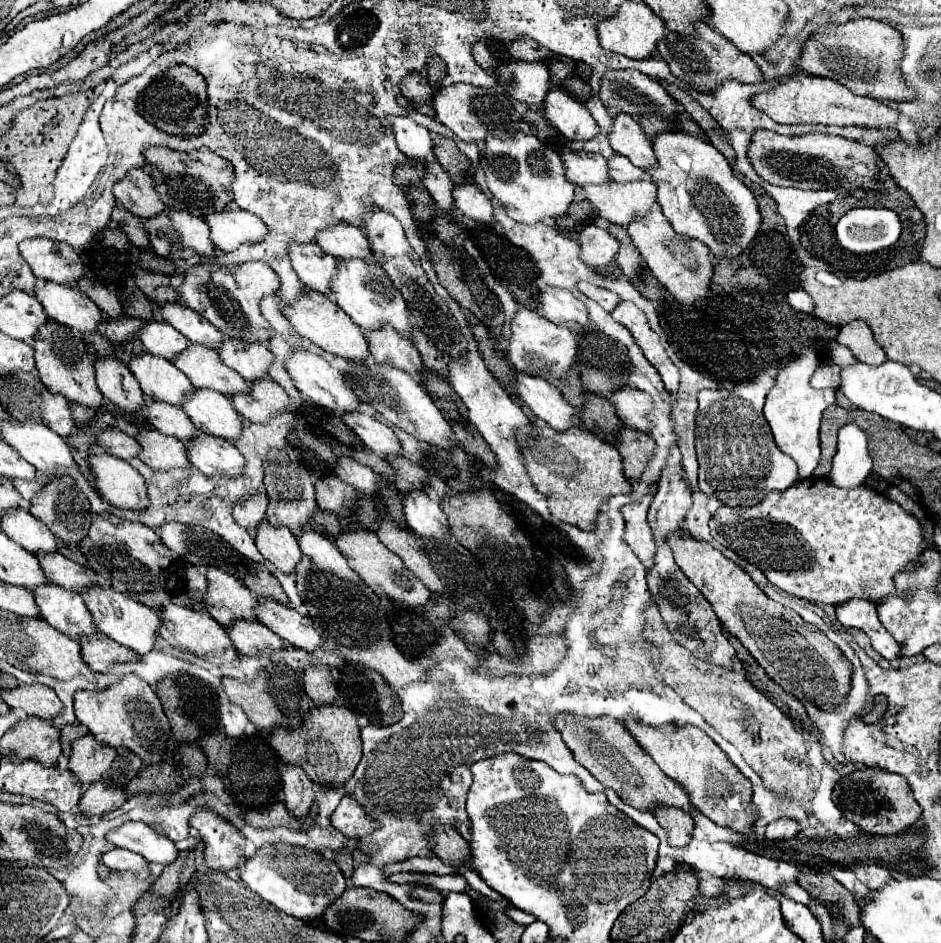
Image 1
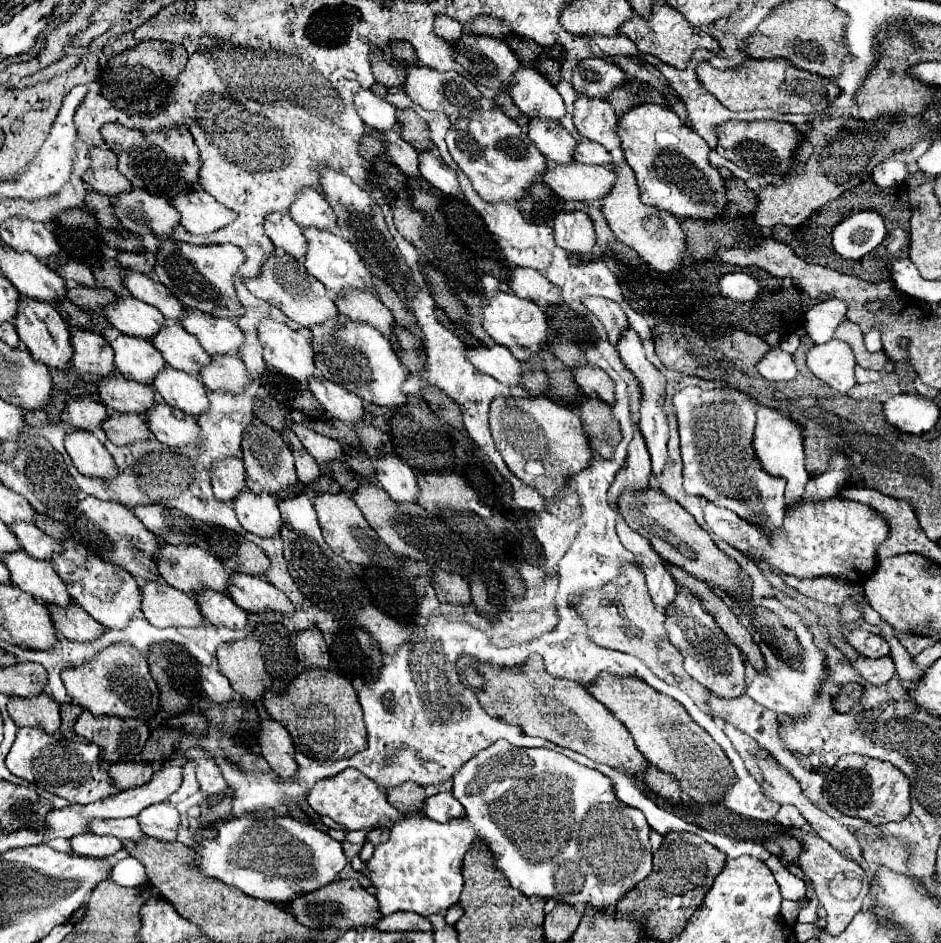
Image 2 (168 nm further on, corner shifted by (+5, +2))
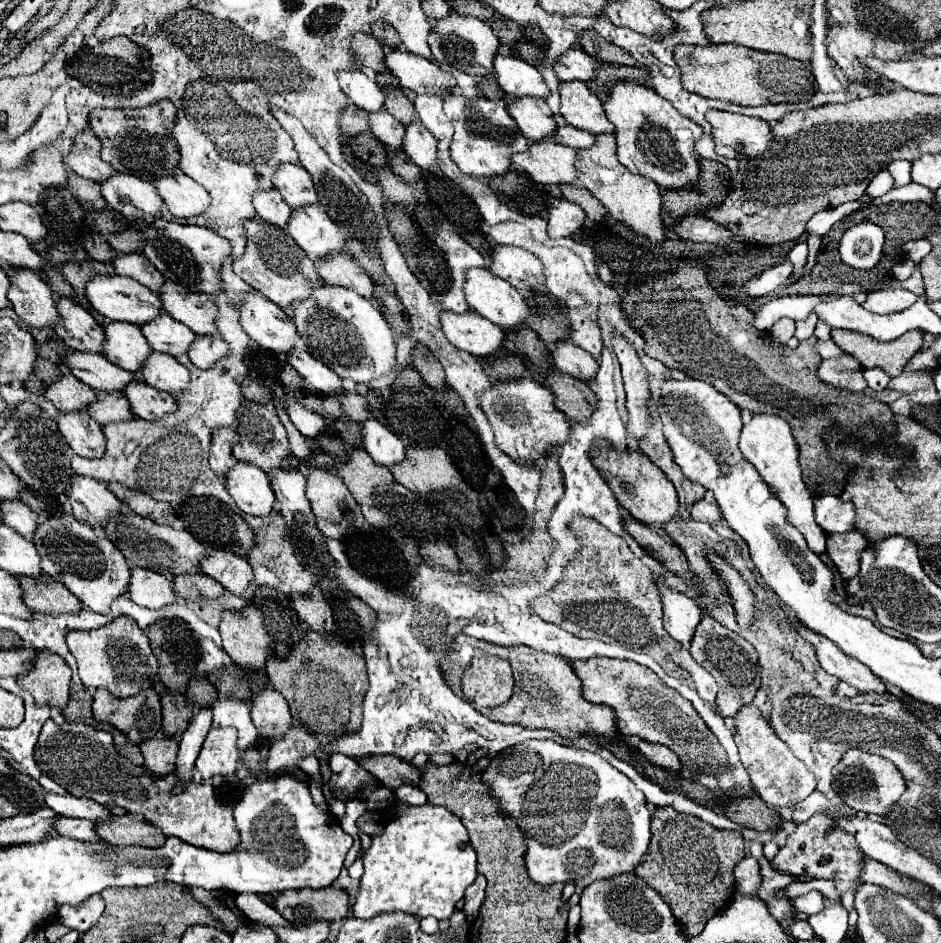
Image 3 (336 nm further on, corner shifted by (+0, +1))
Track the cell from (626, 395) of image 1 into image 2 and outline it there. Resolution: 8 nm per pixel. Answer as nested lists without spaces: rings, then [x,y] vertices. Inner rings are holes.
[[[586,364],[582,368],[574,368],[572,372],[578,386],[588,398],[596,398],[604,404],[616,404],[616,394],[614,394],[616,384],[602,368]]]

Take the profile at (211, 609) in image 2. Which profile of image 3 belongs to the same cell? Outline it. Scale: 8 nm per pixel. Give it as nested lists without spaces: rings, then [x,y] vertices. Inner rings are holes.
[[[189,573],[173,577],[173,589],[181,597],[219,597],[225,589],[205,573]]]

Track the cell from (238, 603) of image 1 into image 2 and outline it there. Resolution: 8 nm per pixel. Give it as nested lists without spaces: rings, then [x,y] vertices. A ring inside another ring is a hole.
[[[164,544],[160,548],[160,552],[156,552],[156,556],[152,556],[154,564],[158,566],[160,576],[174,588],[182,590],[184,594],[196,598],[196,592],[204,592],[204,590],[214,590],[218,594],[228,594],[228,586],[230,586],[230,572],[208,552],[204,552],[202,548],[196,546],[182,546],[182,548],[174,548],[172,544]]]

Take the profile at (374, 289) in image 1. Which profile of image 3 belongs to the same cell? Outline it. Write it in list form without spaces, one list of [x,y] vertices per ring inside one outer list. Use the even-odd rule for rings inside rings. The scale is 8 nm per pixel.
[[[317,203],[293,209],[287,233],[309,257],[315,259],[321,259],[331,251],[347,251],[345,237],[339,233],[339,227]]]

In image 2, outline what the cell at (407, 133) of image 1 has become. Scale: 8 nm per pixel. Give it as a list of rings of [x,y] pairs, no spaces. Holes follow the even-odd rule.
[[[364,90],[356,94],[356,106],[360,118],[370,126],[372,130],[378,132],[388,132],[388,130],[398,130],[398,114],[392,112],[392,106],[378,98],[374,92]]]

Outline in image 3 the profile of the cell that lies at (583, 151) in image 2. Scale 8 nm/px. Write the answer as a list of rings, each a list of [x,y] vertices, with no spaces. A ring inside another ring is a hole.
[[[557,125],[557,129],[553,131],[553,137],[557,143],[573,147],[573,149],[587,149],[595,141],[595,135],[571,125]]]

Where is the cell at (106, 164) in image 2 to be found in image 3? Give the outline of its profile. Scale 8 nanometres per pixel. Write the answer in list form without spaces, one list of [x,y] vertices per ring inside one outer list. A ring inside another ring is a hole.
[[[87,129],[75,135],[71,153],[65,155],[65,163],[81,177],[101,183],[105,181],[105,177],[111,177],[115,169],[109,163],[105,163],[99,153],[101,153],[101,143],[95,137],[95,133]]]

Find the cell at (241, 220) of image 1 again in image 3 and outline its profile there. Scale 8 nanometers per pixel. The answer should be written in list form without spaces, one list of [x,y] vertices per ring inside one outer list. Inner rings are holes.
[[[175,171],[167,177],[157,177],[153,185],[165,207],[181,219],[201,215],[211,203],[209,193],[181,171]]]

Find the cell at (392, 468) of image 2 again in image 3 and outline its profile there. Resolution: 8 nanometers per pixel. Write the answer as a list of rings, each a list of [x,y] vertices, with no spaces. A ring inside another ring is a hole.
[[[369,417],[363,423],[363,445],[367,453],[385,467],[391,467],[393,463],[405,459],[405,447],[401,438],[375,417]]]

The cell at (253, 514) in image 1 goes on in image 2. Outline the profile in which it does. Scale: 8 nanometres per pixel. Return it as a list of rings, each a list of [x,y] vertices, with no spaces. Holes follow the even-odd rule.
[[[226,460],[224,464],[216,464],[216,472],[212,474],[214,496],[220,502],[232,502],[240,492],[246,490],[246,468],[242,460]]]

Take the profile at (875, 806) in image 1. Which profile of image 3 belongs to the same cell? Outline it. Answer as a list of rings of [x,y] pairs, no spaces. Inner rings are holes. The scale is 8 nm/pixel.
[[[849,749],[843,759],[833,767],[833,791],[841,797],[845,805],[855,811],[887,815],[891,805],[903,795],[905,787],[907,785],[901,777],[901,771],[891,761],[861,749]]]

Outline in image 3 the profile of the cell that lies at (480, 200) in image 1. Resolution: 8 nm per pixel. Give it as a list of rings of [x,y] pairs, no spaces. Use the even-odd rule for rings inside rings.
[[[415,119],[405,127],[403,135],[403,151],[417,163],[421,169],[429,169],[433,173],[441,173],[437,165],[437,141],[431,131]]]

